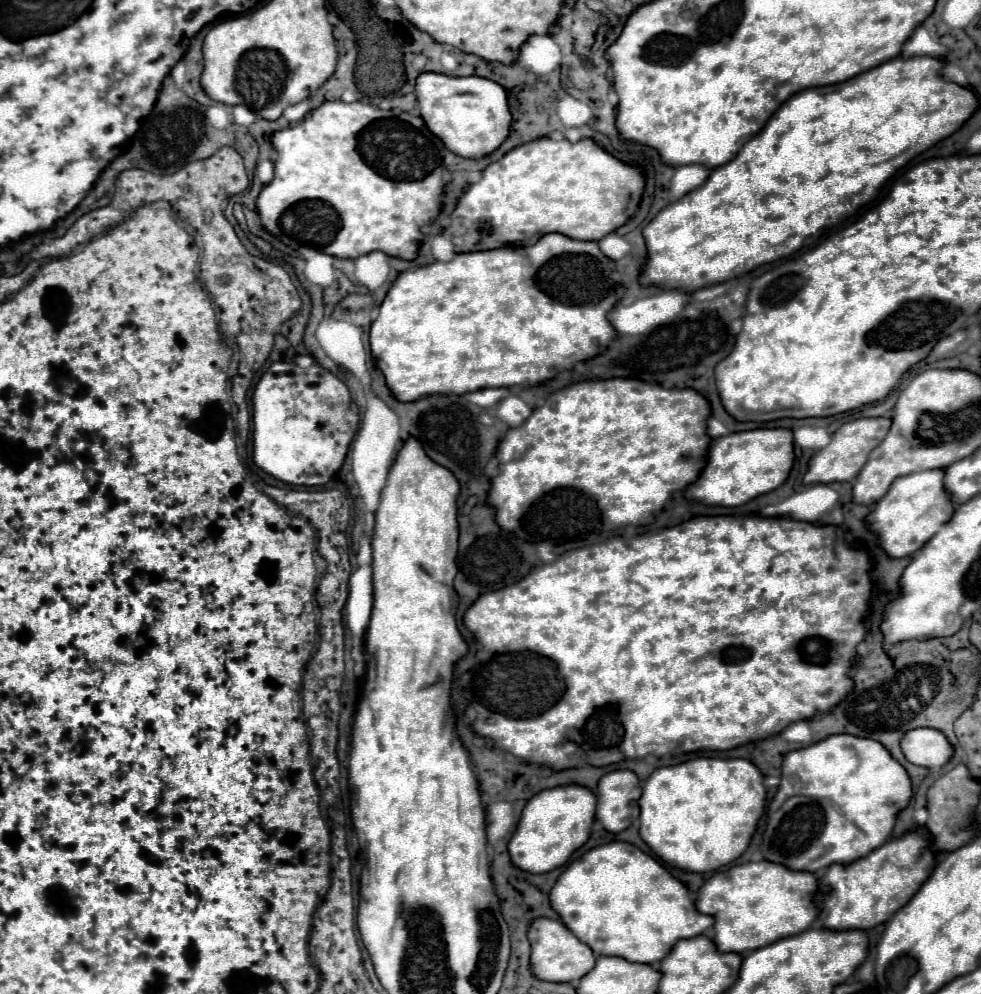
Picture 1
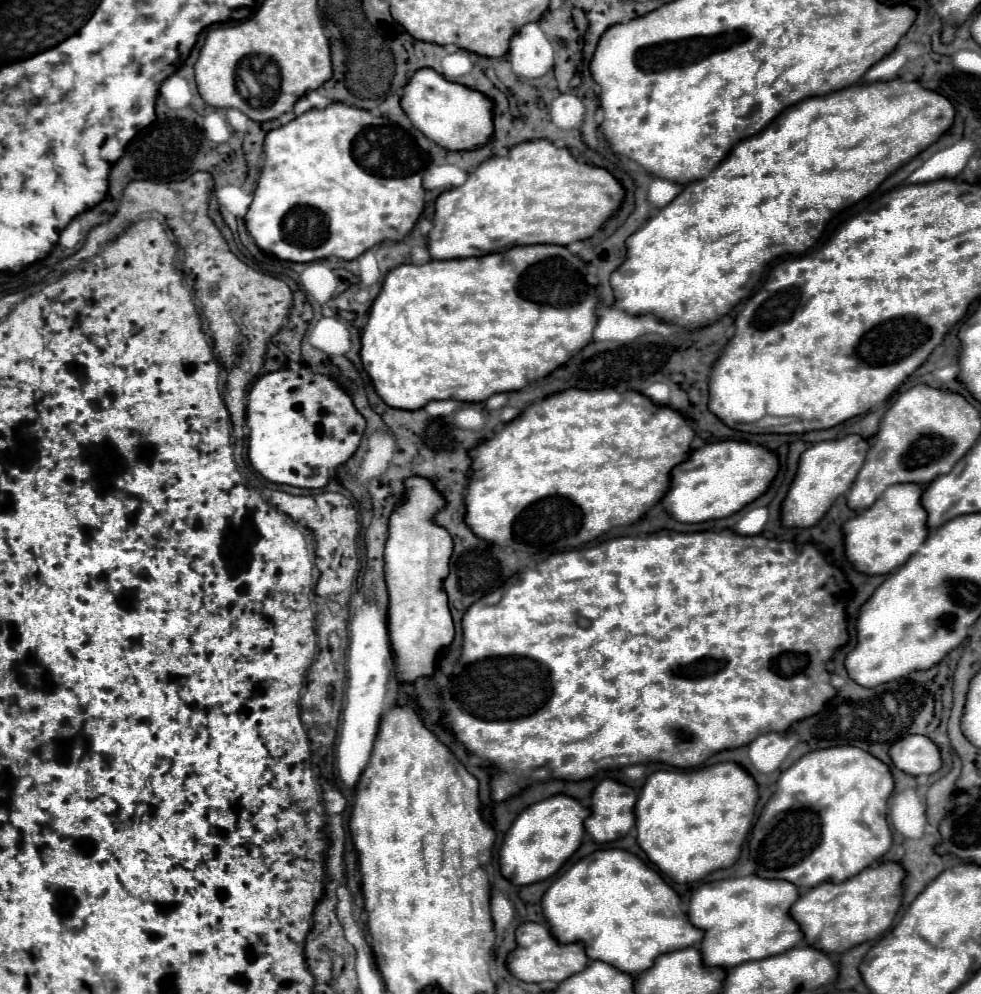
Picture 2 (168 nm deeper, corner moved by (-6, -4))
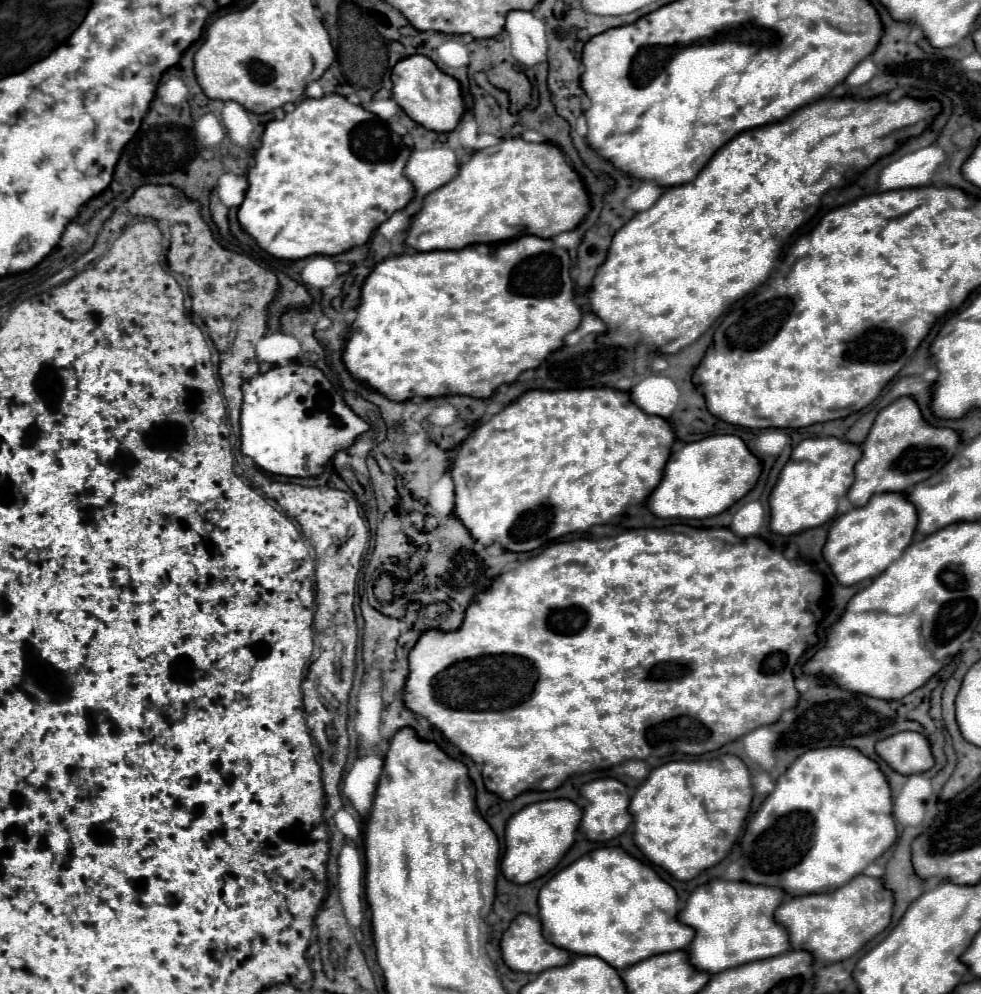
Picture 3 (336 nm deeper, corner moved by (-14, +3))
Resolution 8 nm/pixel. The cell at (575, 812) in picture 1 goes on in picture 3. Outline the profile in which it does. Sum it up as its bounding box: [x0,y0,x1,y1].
[500,800,582,884]

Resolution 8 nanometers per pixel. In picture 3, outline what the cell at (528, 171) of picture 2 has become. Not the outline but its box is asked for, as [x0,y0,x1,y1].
[406,138,590,252]

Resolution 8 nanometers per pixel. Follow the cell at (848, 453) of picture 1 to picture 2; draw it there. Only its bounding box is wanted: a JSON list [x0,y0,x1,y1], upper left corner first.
[782,435,870,527]

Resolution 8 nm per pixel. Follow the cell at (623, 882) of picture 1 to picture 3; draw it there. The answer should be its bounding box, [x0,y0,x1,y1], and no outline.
[538,846,694,970]

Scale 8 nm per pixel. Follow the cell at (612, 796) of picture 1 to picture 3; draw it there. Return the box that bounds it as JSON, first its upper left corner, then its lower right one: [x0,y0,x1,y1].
[580,778,632,842]

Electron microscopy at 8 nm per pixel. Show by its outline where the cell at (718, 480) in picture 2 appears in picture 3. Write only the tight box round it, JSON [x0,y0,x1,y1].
[646,436,762,518]

